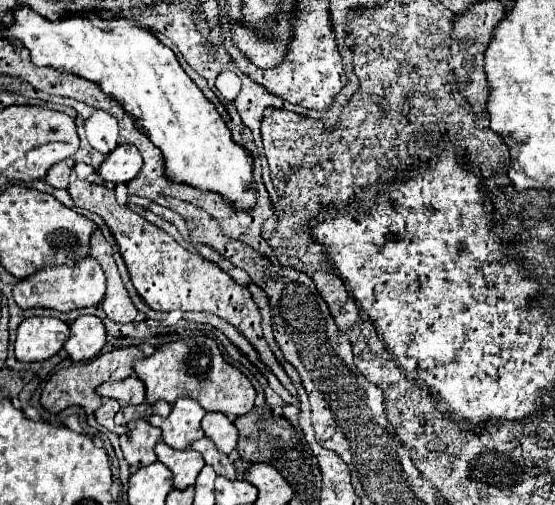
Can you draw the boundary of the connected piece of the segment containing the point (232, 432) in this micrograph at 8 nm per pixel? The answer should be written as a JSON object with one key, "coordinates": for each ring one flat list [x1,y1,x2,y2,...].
{"coordinates":[[208,412,202,418,202,430,216,444,216,448,220,452,230,454,234,450,236,440,238,440,238,430,234,428,234,424,230,422,230,418,226,414]]}

